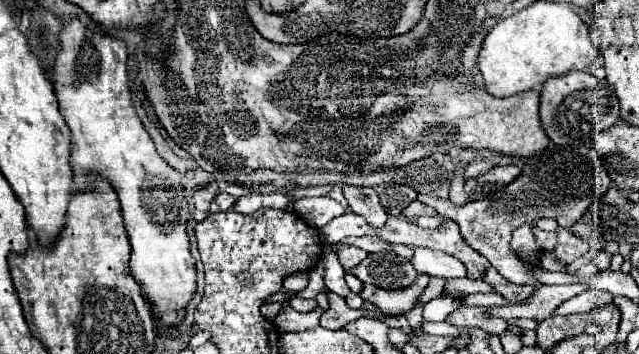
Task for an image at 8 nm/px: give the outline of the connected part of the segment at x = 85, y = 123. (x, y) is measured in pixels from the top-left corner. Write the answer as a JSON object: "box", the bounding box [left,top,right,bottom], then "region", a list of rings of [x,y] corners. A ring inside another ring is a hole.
{"box":[55,17,197,327],"region":[[[69,17],[65,23],[63,23],[63,29],[61,29],[61,35],[59,35],[59,41],[61,41],[61,51],[55,59],[55,95],[57,95],[57,101],[59,101],[59,111],[63,113],[65,117],[65,123],[69,125],[71,129],[71,167],[73,167],[73,187],[77,191],[85,191],[89,185],[91,185],[91,177],[93,175],[101,175],[103,179],[107,179],[111,183],[111,187],[115,189],[119,201],[121,201],[121,209],[123,209],[123,219],[125,219],[125,229],[127,229],[127,235],[129,235],[129,241],[131,241],[131,261],[129,261],[129,271],[131,271],[131,277],[141,285],[141,295],[145,297],[145,301],[149,303],[151,307],[151,313],[159,319],[161,325],[167,325],[167,327],[177,327],[183,319],[185,319],[185,309],[189,305],[189,301],[193,299],[195,291],[197,291],[197,271],[195,271],[195,259],[191,257],[191,251],[189,251],[189,235],[187,235],[187,221],[191,217],[189,213],[189,207],[187,207],[187,199],[185,199],[185,193],[183,193],[183,187],[181,187],[181,177],[179,173],[169,167],[157,153],[151,137],[147,135],[147,131],[143,129],[135,109],[133,109],[133,101],[131,101],[131,93],[129,93],[129,77],[127,77],[127,49],[125,49],[125,43],[119,41],[119,39],[111,39],[111,37],[101,37],[101,35],[89,35],[89,31],[83,27],[83,23],[77,19],[77,17]]]}

